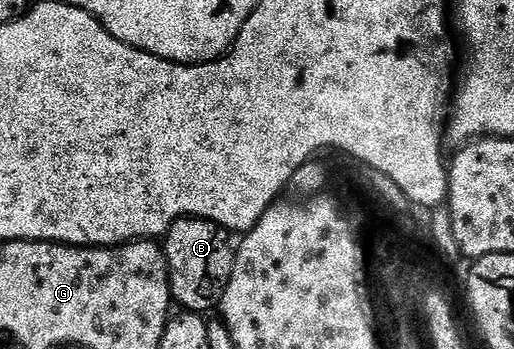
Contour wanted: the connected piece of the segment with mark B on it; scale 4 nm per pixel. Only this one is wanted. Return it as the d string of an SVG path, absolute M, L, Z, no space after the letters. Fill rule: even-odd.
M181 217L166 232L164 248L166 250L166 262L170 272L170 295L175 302L182 304L181 308L188 313L199 315L209 314L209 309L217 310L222 303L222 296L228 287L228 279L232 279L232 267L234 266L235 242L232 240L229 229L222 228L215 221L209 221L203 217Z

